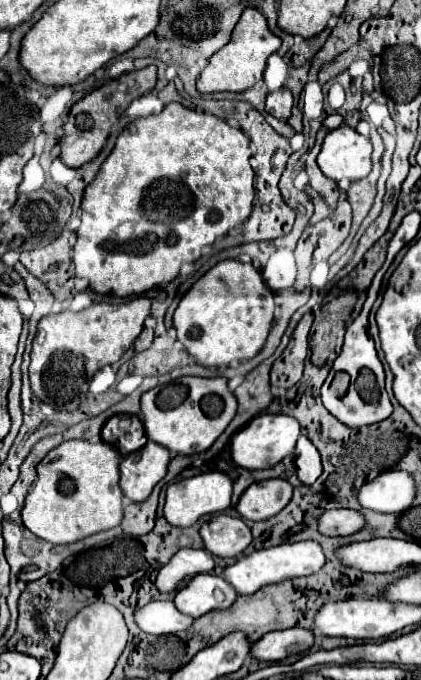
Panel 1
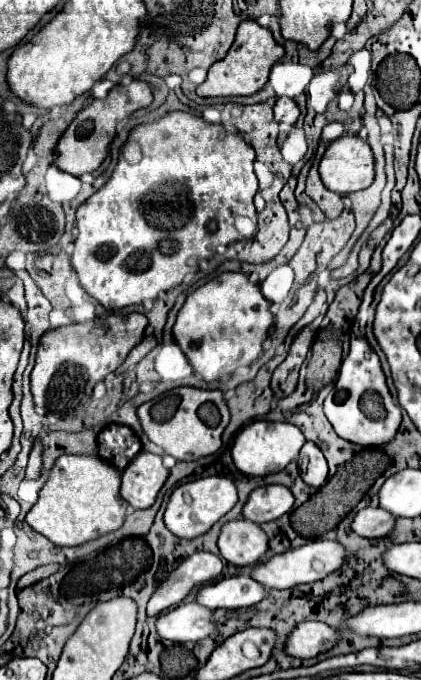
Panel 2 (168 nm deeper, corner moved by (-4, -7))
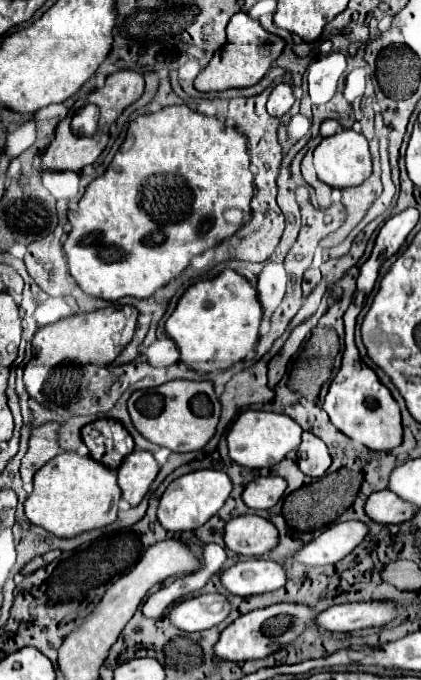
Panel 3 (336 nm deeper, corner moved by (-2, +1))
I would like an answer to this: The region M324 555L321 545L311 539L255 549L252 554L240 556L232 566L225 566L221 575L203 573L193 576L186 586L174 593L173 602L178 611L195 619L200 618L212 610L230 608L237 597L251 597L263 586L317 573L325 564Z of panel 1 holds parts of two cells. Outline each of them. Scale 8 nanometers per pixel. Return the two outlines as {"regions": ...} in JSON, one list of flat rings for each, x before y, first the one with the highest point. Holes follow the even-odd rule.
{"regions":[[[304,540,293,543,283,543,278,546,255,549,252,554,243,555,232,566,225,566,221,576,242,597,251,597,260,588,275,585,282,581,291,581,299,577,308,577,321,570,325,564,324,551,317,541]],[[203,573,175,592,173,602,178,611,196,619,212,610,230,608,237,597,238,593,221,575]]]}

